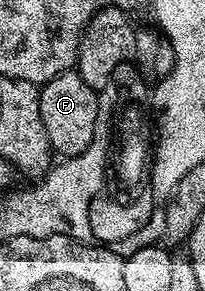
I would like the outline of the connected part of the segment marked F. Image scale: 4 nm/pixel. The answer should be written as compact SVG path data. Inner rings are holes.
M76 70L61 72L46 84L40 85L39 114L43 114L43 126L47 126L47 138L58 157L77 156L89 152L94 147L98 135L97 118L99 115L98 93Z

